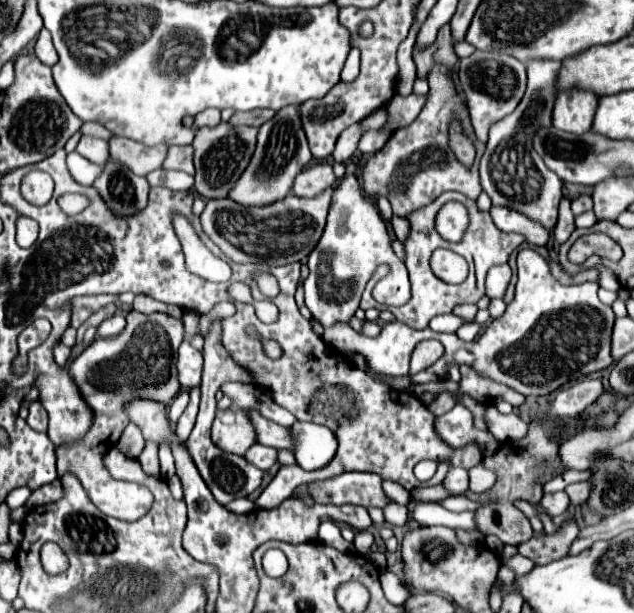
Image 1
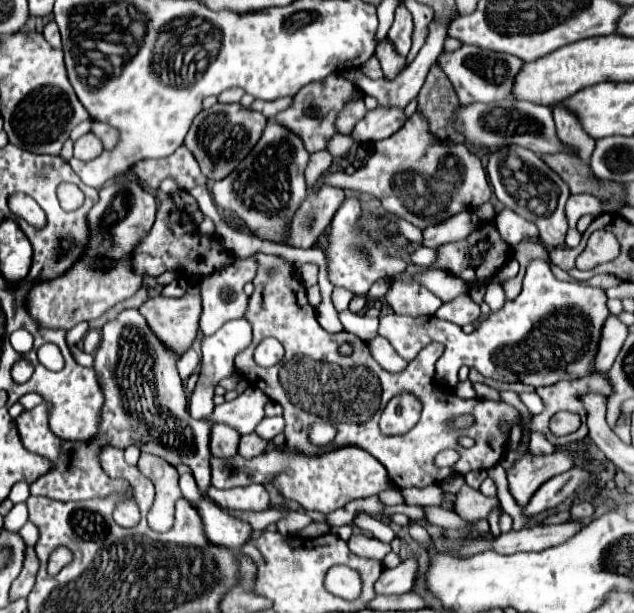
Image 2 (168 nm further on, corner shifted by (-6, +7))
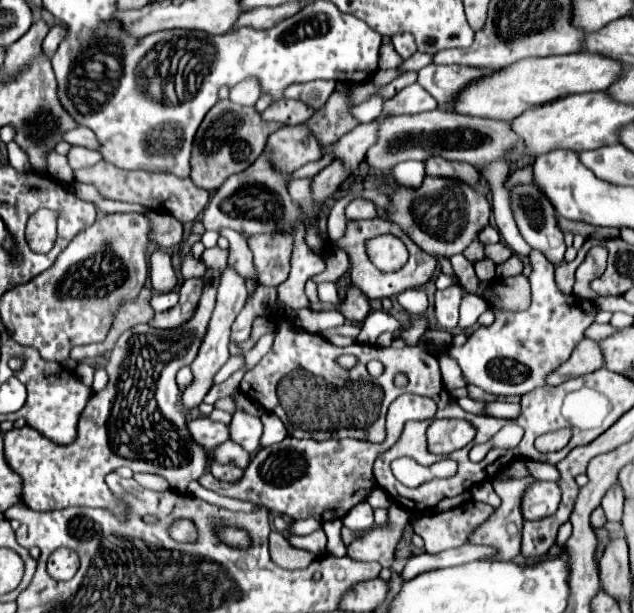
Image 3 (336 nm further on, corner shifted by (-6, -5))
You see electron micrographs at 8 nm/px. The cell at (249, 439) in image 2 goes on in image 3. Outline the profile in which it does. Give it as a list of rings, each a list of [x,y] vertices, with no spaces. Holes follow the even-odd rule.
[[[233,442],[221,444],[217,450],[211,452],[209,458],[219,460],[221,464],[235,464],[239,468],[247,468],[247,464],[251,462],[251,454],[243,448],[239,448],[239,444],[233,444]]]

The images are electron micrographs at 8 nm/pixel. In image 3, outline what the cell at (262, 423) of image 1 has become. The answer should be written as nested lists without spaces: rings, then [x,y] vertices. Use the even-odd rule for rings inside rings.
[[[199,416],[187,424],[191,428],[191,436],[195,436],[197,444],[203,444],[205,450],[215,450],[223,442],[231,440],[229,424],[215,422],[209,416]]]

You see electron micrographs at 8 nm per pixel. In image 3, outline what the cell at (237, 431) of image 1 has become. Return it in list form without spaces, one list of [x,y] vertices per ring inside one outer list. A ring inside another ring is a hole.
[[[215,460],[211,462],[209,470],[211,470],[211,474],[213,474],[215,478],[219,478],[219,480],[223,480],[223,482],[237,482],[237,480],[243,476],[243,470],[241,470],[241,468],[233,466],[233,464],[219,464],[219,462],[215,462]]]

